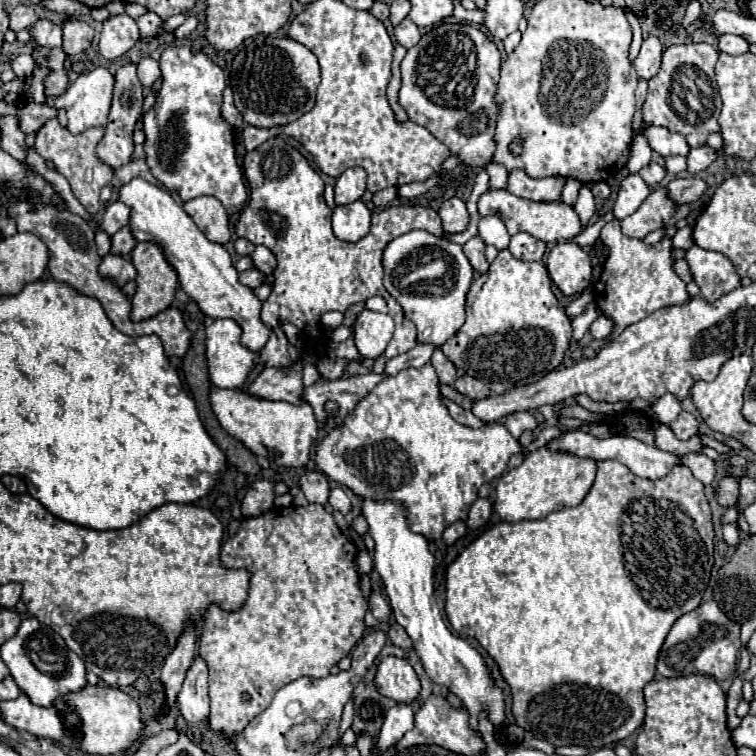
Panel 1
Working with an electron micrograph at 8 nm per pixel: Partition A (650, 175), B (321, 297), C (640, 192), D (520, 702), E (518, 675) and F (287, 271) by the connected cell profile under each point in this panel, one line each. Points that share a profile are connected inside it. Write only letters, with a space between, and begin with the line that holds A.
A
B F
C
D E

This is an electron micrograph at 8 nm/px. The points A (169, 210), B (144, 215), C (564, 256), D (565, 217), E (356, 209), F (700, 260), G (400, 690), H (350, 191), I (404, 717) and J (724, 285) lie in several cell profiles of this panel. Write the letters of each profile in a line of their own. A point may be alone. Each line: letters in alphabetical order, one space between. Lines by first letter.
A B
C
D
E
F J
G
H
I

